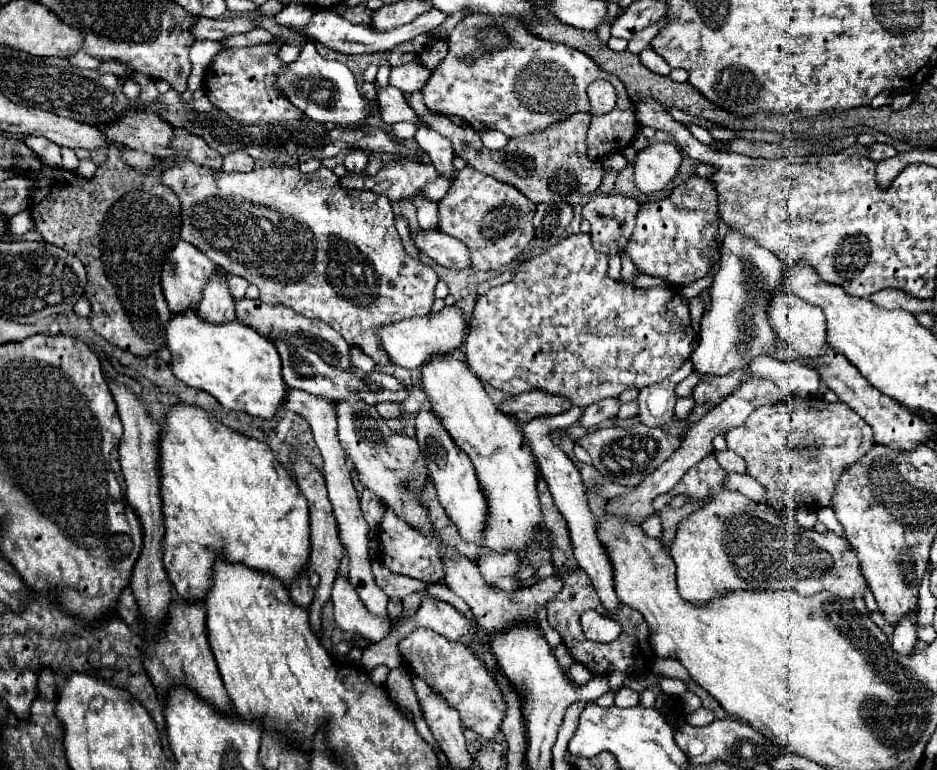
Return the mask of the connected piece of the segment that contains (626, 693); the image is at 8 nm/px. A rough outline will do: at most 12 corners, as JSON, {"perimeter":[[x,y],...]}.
{"perimeter":[[622,687],[614,699],[616,707],[634,707],[640,693]]}

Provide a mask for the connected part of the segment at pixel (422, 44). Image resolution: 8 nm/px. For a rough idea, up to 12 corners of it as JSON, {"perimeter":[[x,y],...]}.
{"perimeter":[[426,35],[390,51],[390,67],[416,61],[434,69],[446,57],[444,39]]}

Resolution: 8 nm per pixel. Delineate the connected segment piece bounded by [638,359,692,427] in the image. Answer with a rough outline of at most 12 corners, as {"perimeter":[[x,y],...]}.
{"perimeter":[[686,359],[680,371],[642,389],[638,415],[658,427],[674,417],[674,387],[690,373]]}

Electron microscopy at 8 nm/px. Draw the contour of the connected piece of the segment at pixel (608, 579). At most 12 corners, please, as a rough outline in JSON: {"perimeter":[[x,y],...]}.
{"perimeter":[[574,407],[522,425],[542,477],[568,523],[578,565],[600,601],[620,601],[612,567],[574,463],[550,431],[574,425]]}

